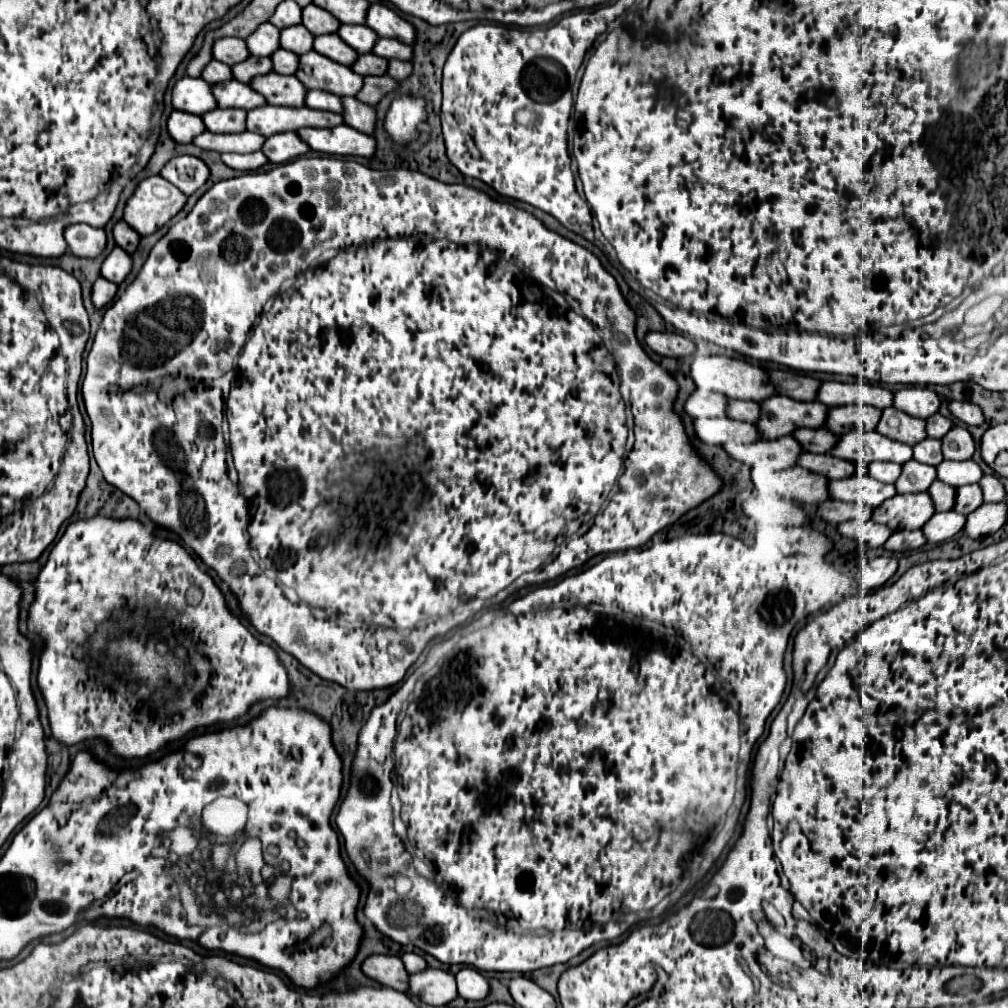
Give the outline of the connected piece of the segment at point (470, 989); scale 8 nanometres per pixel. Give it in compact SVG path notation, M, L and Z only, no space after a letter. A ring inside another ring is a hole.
M462 968L456 974L456 982L458 982L458 994L466 1000L482 1000L486 996L488 982L474 968Z

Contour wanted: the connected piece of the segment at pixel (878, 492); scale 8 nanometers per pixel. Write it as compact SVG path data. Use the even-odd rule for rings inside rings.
M852 476L830 482L830 498L844 502L864 502L870 508L880 506L884 500L896 496L894 484L884 484L872 476Z

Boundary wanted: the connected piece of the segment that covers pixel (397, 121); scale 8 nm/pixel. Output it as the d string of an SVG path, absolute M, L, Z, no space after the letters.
M400 96L392 102L388 114L386 114L386 132L396 144L406 144L418 138L418 124L426 120L426 100L424 98L412 98L412 96Z

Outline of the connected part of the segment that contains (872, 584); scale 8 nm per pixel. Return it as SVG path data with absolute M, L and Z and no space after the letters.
M880 556L874 558L872 562L868 562L861 570L861 584L862 589L872 590L872 588L880 588L884 586L898 570L898 558L894 556Z

